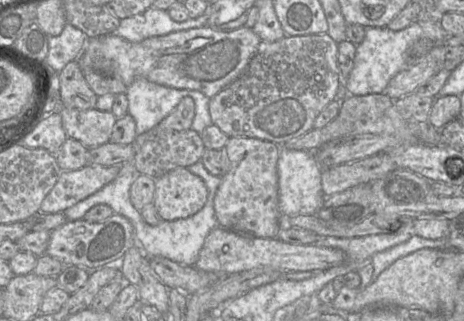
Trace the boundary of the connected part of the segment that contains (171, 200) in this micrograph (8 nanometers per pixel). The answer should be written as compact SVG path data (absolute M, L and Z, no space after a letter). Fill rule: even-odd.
M176 168L155 179L153 205L163 221L195 215L204 207L207 197L204 181L187 168Z

